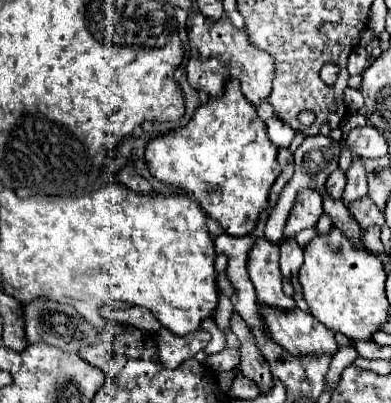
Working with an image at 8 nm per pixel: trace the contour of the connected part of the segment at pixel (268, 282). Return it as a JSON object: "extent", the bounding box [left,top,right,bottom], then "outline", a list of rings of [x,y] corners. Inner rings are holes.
{"extent":[247,239,295,309],"outline":[[[257,239],[249,259],[247,271],[257,291],[257,301],[277,309],[293,309],[295,301],[283,293],[283,275],[279,271],[279,243]]]}

